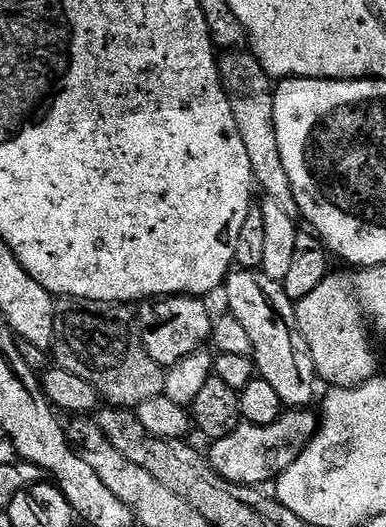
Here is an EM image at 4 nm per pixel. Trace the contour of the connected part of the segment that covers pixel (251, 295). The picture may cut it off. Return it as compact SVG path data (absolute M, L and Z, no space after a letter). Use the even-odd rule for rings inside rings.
M236 269L227 275L226 290L226 309L237 320L241 320L241 325L245 328L249 340L253 340L253 348L255 349L253 357L258 377L269 380L269 385L277 391L277 396L281 396L284 407L310 407L312 405L310 402L315 398L315 382L317 383L315 365L313 364L313 356L309 352L309 344L305 344L305 336L301 336L301 332L297 328L295 303L289 300L289 296L285 296L283 284L269 280L269 276L265 276L259 270Z

